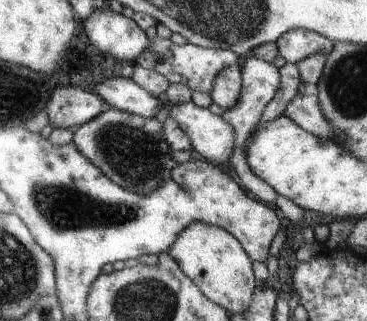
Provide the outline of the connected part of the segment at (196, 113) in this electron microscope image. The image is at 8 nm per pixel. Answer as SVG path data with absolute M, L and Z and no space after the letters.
M164 96L163 105L156 111L155 117L162 123L165 118L173 118L177 125L188 135L193 150L196 150L202 159L212 164L222 164L231 157L235 145L235 132L228 119L223 119L206 107L196 106L191 100L182 103L173 103Z

